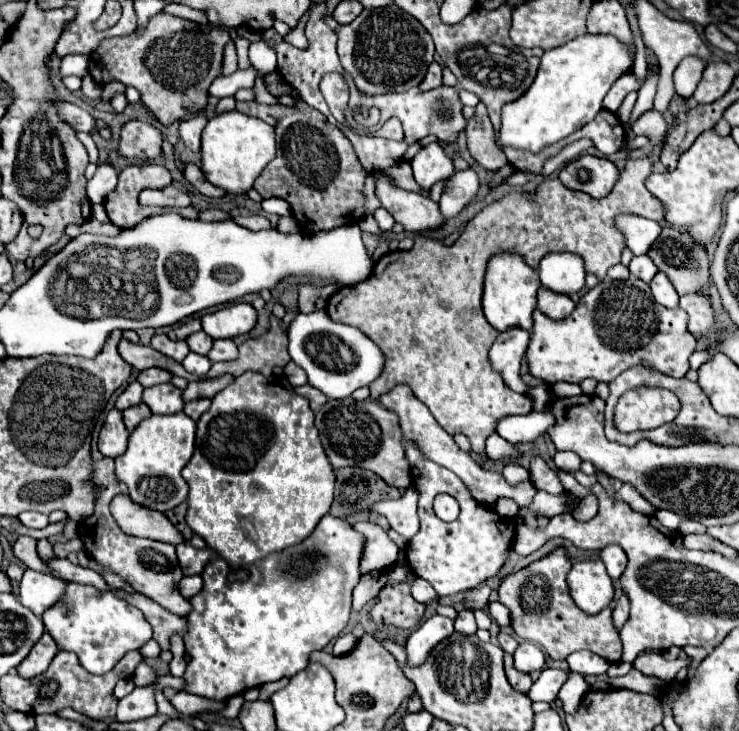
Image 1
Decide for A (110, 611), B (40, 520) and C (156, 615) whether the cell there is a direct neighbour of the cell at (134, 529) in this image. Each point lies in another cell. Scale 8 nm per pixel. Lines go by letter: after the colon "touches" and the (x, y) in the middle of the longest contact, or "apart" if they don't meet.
A: apart
B: apart
C: apart

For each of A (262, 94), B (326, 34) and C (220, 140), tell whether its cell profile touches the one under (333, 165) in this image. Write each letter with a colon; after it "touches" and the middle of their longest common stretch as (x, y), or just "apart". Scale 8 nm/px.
A: touches (266, 104)
B: touches (314, 108)
C: touches (274, 137)

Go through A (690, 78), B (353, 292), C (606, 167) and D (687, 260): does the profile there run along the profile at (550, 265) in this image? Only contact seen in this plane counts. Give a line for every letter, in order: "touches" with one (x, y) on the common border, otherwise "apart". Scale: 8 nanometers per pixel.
A: apart
B: touches (564, 252)
C: apart
D: apart

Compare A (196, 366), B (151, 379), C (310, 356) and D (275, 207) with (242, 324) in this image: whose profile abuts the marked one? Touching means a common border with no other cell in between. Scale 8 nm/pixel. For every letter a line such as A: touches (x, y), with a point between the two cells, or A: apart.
A: apart
B: apart
C: apart
D: apart

